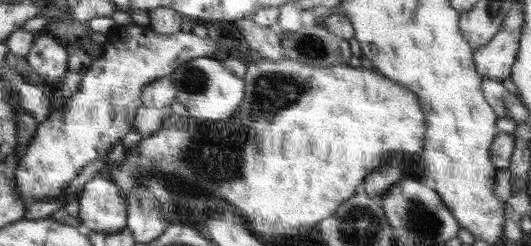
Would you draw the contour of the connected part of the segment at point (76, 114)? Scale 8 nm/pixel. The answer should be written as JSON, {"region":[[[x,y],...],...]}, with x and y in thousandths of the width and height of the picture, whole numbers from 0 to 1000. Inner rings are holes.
{"region":[[[215,102],[202,130],[202,167],[192,183],[194,220],[175,248],[162,305],[154,317],[151,362],[128,407],[115,407],[96,451],[87,492],[72,512],[66,561],[49,593],[36,667],[32,667],[30,740],[36,801],[49,825],[83,817],[87,805],[115,797],[130,740],[136,740],[158,675],[185,646],[200,646],[207,606],[234,561],[245,528],[264,431],[267,366],[305,313],[318,313],[337,260],[373,232],[416,228],[411,211],[414,175],[399,159],[380,159],[360,130],[331,138],[298,138],[279,102]]]}

